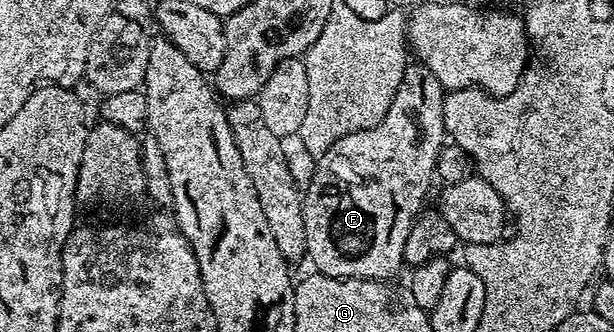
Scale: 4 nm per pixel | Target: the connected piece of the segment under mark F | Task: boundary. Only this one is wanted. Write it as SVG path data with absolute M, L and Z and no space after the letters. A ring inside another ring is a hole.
M419 61L403 68L400 84L392 98L390 109L378 125L358 133L346 133L326 153L315 160L316 172L302 195L305 217L307 258L317 272L335 279L393 278L399 267L405 266L403 249L410 235L416 215L425 206L428 186L434 182L436 162L441 147L446 143L444 129L444 97L446 88Z

